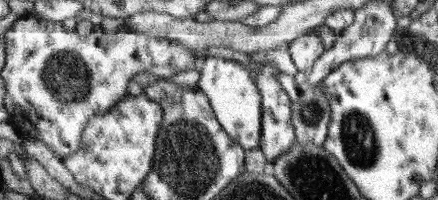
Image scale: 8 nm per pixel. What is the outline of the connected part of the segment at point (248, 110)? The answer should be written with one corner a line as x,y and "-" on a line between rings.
209,53
203,58
200,77
199,89
209,97
225,131
245,150
259,148
263,135
264,108
254,72
237,61

